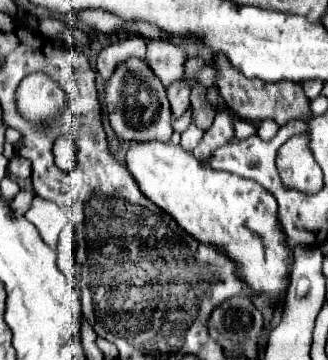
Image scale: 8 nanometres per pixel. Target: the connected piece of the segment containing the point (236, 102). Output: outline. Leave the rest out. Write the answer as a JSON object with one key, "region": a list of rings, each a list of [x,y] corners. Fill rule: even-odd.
{"region":[[[216,56],[220,76],[218,76],[218,90],[228,108],[241,119],[254,122],[273,119],[280,126],[293,119],[309,121],[312,118],[310,102],[302,92],[302,86],[296,82],[278,82],[278,84],[266,84],[259,79],[248,79],[236,68],[228,66],[228,60],[222,60],[222,56]],[[302,106],[302,108],[300,108]]]}

